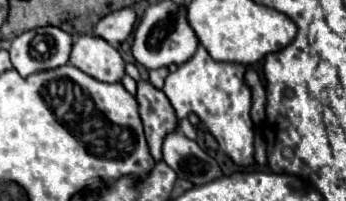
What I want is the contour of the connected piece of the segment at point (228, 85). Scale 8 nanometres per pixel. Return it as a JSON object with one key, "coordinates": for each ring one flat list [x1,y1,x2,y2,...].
{"coordinates":[[197,47,195,55,183,65,171,69,165,77,163,91,175,107,177,119,180,122,189,114,199,115,205,127,217,139,221,151,225,151,237,165,247,167,255,163,253,157,253,129,251,129,251,91,243,83,245,67,237,63,217,63,209,57,203,47]]}

